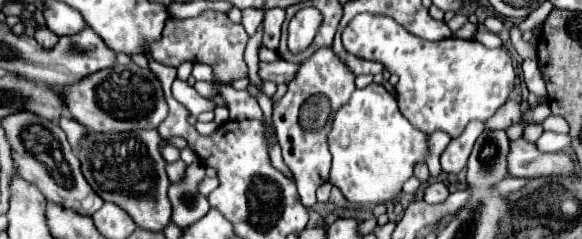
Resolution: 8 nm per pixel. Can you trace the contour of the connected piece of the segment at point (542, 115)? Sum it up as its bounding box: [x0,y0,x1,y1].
[522,103,551,124]

